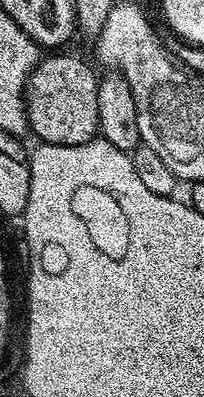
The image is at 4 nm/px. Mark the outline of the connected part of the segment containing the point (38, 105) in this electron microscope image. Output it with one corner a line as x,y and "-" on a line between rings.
53,52
50,56
42,57
37,67
29,75
29,81
25,83
25,114
29,117
29,130
41,137
42,143
51,146
74,146
90,142
98,137
99,131
99,92
97,84
98,75
93,75
93,70
81,58
73,54
61,54
65,52

